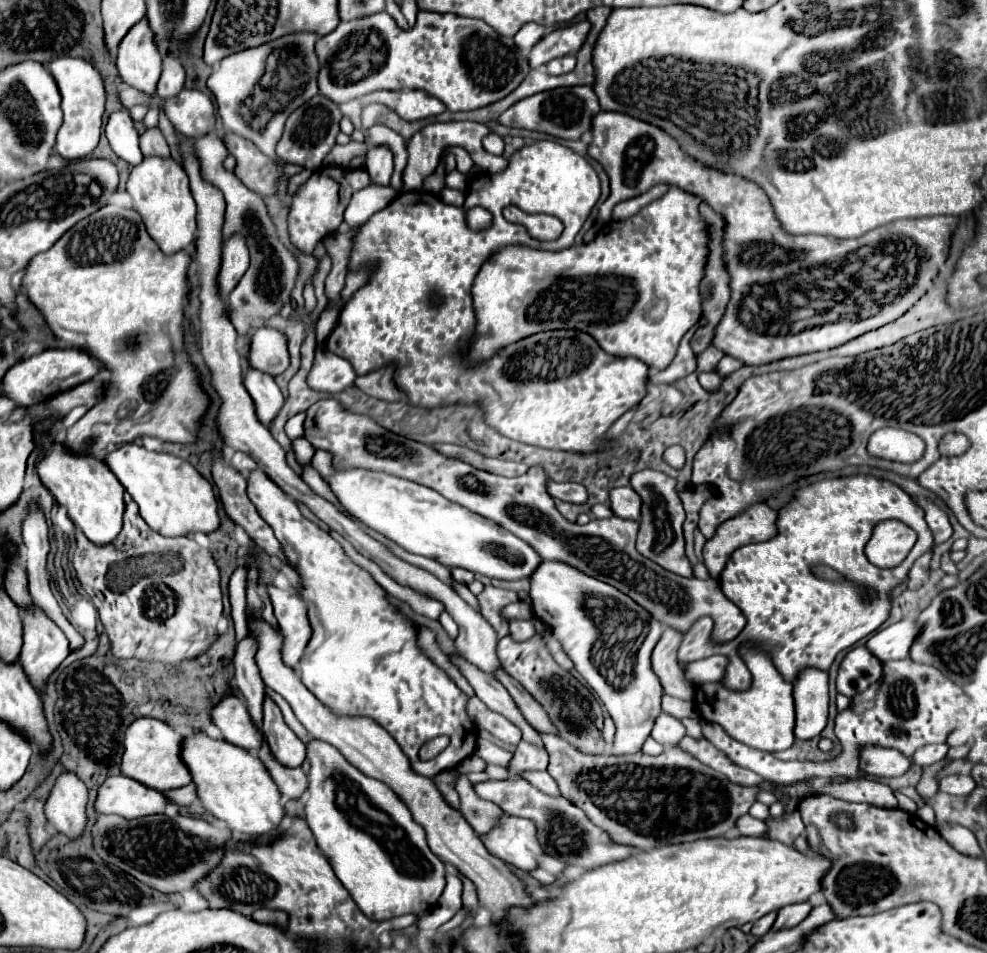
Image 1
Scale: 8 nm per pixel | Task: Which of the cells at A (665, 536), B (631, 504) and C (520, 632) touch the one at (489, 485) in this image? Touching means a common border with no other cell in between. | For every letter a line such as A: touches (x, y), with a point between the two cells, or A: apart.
A: touches (655, 561)
B: touches (625, 518)
C: apart

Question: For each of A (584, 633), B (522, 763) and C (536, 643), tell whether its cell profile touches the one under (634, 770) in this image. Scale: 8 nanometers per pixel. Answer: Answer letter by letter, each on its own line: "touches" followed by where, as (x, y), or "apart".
A: touches (624, 754)
B: touches (548, 757)
C: touches (575, 748)

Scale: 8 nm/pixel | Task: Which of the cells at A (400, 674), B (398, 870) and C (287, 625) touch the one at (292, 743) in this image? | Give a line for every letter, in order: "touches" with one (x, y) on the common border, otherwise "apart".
A: apart
B: touches (306, 751)
C: apart

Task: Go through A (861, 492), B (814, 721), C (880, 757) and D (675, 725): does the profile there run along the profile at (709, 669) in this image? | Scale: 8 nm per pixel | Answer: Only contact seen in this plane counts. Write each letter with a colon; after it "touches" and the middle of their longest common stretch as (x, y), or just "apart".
A: touches (712, 655)
B: apart
C: apart
D: apart

